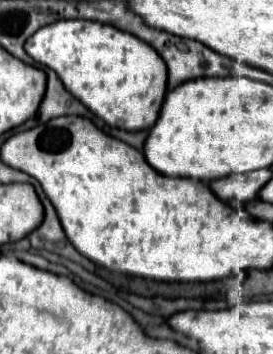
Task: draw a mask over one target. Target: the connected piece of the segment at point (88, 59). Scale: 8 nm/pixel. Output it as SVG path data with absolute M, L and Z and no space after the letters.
M57 21L33 33L25 41L25 51L39 65L53 69L65 89L109 127L145 131L157 121L165 97L167 67L155 49L135 35L95 21Z

